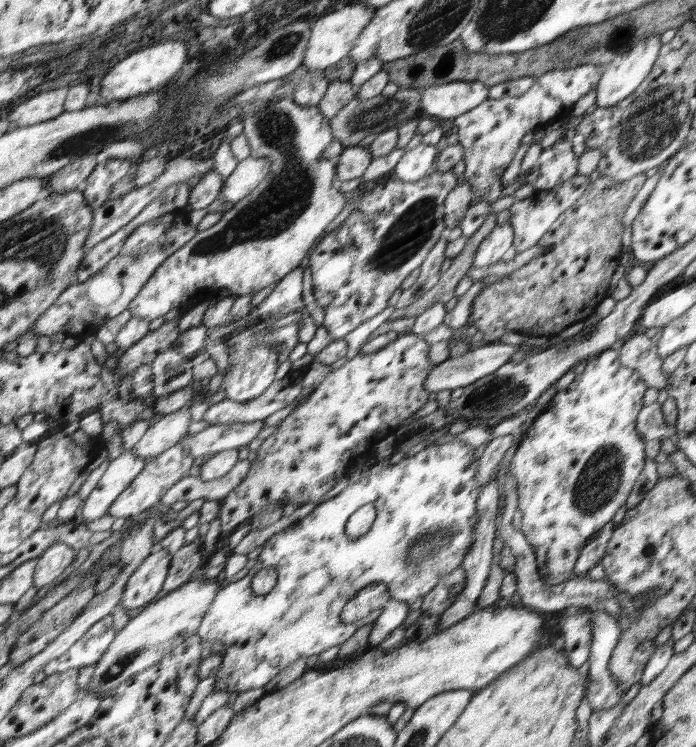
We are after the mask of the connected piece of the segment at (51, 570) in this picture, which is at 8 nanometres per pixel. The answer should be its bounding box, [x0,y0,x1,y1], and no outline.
[34,542,77,588]

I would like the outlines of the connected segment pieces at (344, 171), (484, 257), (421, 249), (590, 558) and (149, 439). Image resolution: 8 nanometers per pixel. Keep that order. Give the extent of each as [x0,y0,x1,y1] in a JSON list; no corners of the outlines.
[[336,145,373,186],[473,221,512,266],[306,173,456,340],[573,522,616,577],[130,406,192,458]]

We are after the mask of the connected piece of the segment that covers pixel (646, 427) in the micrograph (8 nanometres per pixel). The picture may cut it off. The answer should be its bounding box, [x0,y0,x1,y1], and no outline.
[636,402,679,443]

